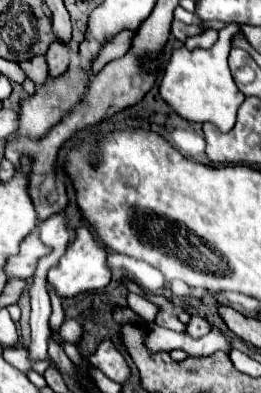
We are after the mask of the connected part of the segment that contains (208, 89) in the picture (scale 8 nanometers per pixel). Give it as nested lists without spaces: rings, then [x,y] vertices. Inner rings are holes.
[[[231,23],[220,31],[218,41],[210,49],[186,49],[184,45],[172,49],[172,55],[166,63],[166,75],[160,81],[160,97],[172,107],[176,115],[194,123],[214,123],[220,131],[230,131],[236,123],[238,107],[244,103],[244,95],[236,87],[230,69],[228,69],[228,53],[230,39],[239,31],[239,24]]]

